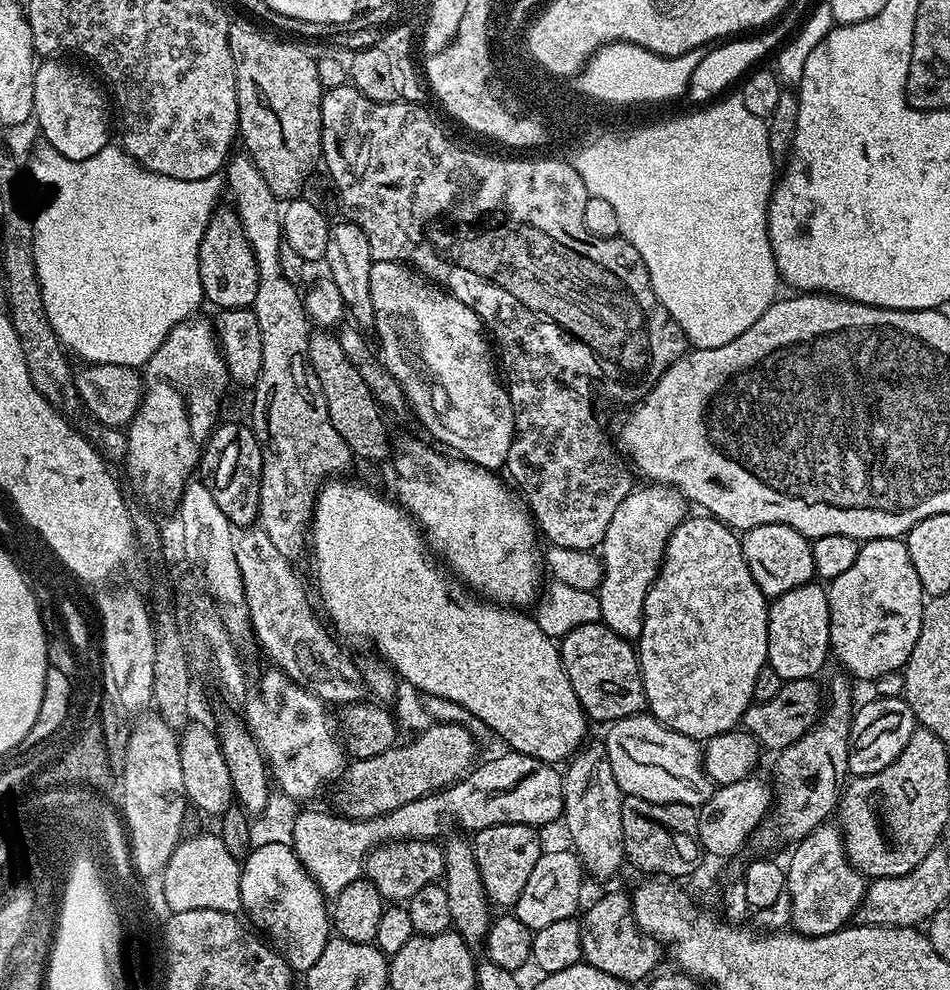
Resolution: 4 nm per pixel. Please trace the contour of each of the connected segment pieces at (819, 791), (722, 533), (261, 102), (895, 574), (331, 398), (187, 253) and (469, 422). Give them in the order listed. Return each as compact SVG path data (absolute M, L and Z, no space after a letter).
M843 675L836 676L826 684L826 703L816 721L816 725L798 742L779 749L776 760L776 784L774 780L774 803L764 821L756 828L750 841L751 847L761 848L768 854L779 844L795 845L802 837L808 836L828 816L837 811L842 795L840 772L848 766L848 735L852 729L854 703L852 688Z
M689 515L676 527L674 534L670 534L664 551L664 561L660 564L660 572L646 594L642 634L638 641L638 655L642 682L648 699L647 711L650 715L658 723L666 725L678 734L686 734L691 740L697 742L707 742L718 734L733 731L743 721L744 712L754 702L752 695L754 694L754 682L758 679L758 670L765 668L768 662L768 606L770 600L769 597L762 594L758 582L754 582L754 578L750 574L750 566L744 557L741 537L715 516L699 515Z
M233 19L228 25L230 54L236 59L236 93L240 119L238 136L241 141L244 139L243 151L255 161L272 193L277 198L296 198L303 193L300 191L308 175L315 170L316 164L318 168L322 160L322 98L326 89L320 82L317 61L304 49L307 47L284 38L271 40L255 28L255 23L244 20Z
M900 538L861 543L854 566L850 566L846 574L838 574L838 578L831 580L826 591L830 610L830 652L845 668L843 671L849 677L857 676L865 682L877 680L882 674L901 671L914 650L914 642L918 642L926 603L922 582L918 582L918 570L914 570L914 562L910 562L907 543Z
M328 330L313 331L308 338L308 353L310 366L314 366L318 382L322 382L322 394L326 394L326 410L330 410L330 422L334 422L334 430L346 438L346 446L350 446L353 457L384 460L388 456L388 448L390 456L388 428L384 425L385 413L370 394L370 386L362 382L362 374L358 374L350 358L346 358L339 339Z
M43 142L37 144L37 148L32 152L32 180L40 187L41 200L40 209L37 212L35 210L32 216L33 261L36 264L36 278L40 283L40 294L50 326L53 327L54 334L57 335L64 348L73 357L74 355L81 356L81 361L85 365L113 363L114 366L143 369L148 359L162 346L162 342L166 342L174 326L178 326L183 320L195 317L199 313L196 311L199 310L200 304L205 303L202 278L198 270L200 247L208 224L212 220L212 214L217 211L216 199L220 196L220 188L222 192L225 187L225 177L217 174L201 180L179 180L157 172L147 172L120 146L103 148L98 154L94 154L91 161L71 160L58 154L54 146Z
M378 260L373 263L370 270L370 298L374 301L374 332L380 335L378 352L382 363L388 367L390 374L394 374L394 378L398 378L407 407L410 412L412 408L413 414L433 436L431 439L445 449L453 448L448 450L472 464L493 470L503 469L508 463L510 442L514 438L514 410L507 387L498 379L494 352L478 314L474 314L466 302L458 302L458 298L444 291L440 285L432 283L415 268L398 260Z

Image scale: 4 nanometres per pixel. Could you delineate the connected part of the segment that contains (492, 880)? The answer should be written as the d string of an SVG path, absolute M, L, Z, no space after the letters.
M495 824L471 837L478 872L482 874L482 884L486 886L486 894L493 905L514 906L518 902L538 858L542 855L540 836L536 832L539 831L530 824Z

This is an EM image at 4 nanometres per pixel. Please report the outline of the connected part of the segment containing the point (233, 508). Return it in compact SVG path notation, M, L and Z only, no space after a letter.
M247 423L224 424L208 437L207 451L216 452L216 465L212 468L210 487L214 502L226 514L233 526L252 526L260 515L260 479L262 478L262 450L256 441L256 433Z

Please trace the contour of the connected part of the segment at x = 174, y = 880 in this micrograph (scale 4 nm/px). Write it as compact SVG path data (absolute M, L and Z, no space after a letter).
M200 834L181 841L160 878L162 892L172 912L192 909L222 910L224 913L241 911L241 863L236 860L219 835Z

